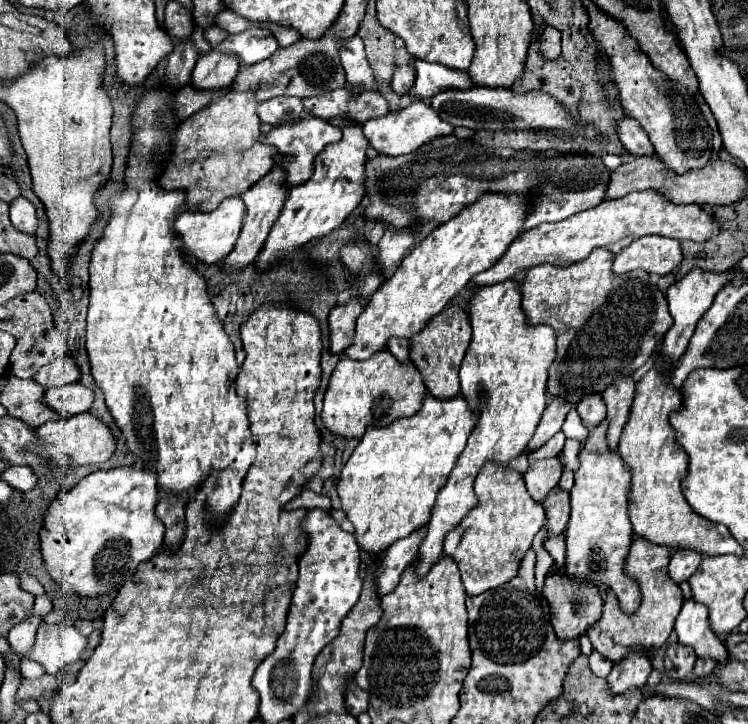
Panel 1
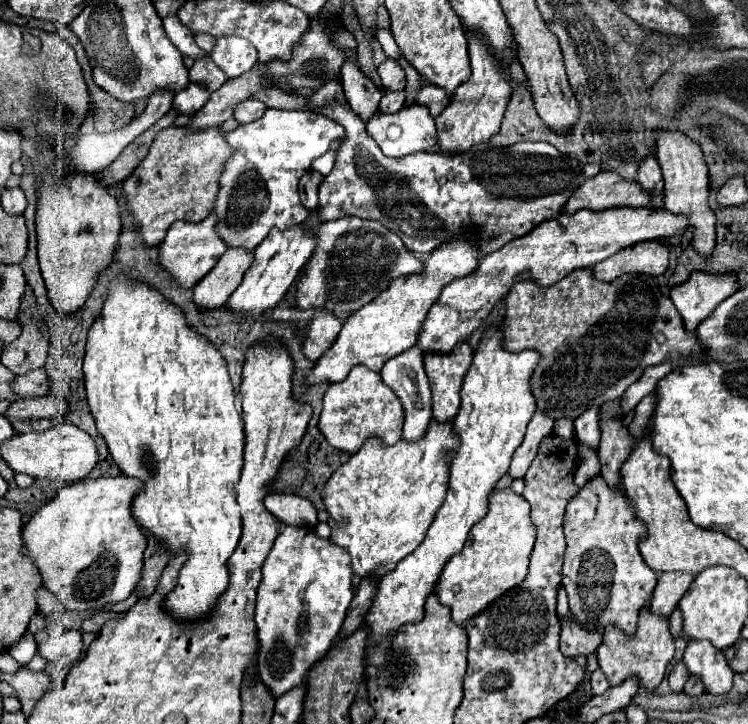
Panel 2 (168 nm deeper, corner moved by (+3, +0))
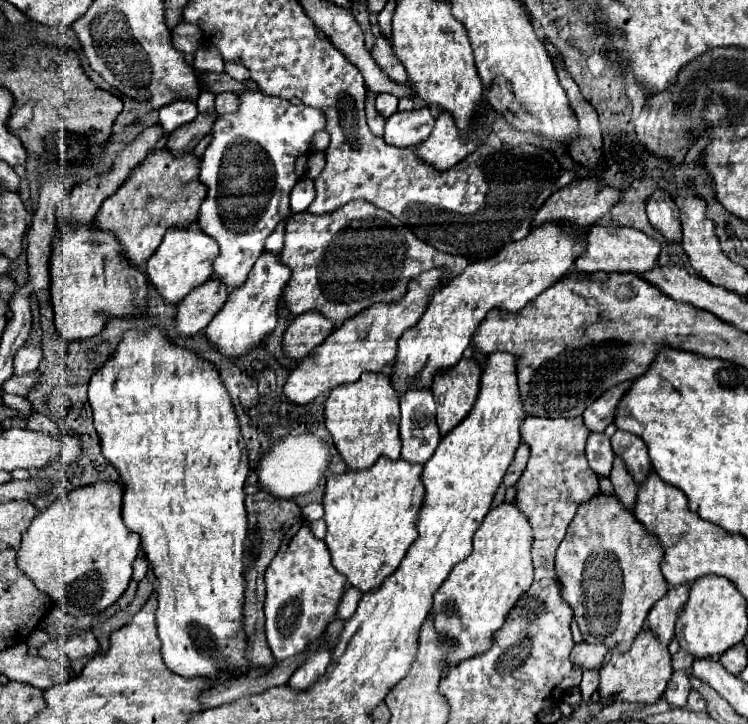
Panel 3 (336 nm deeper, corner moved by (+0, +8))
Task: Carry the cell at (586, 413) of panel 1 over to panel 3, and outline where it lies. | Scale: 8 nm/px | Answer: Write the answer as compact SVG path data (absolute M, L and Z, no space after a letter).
M590 432L588 442L586 442L586 458L590 468L600 474L600 476L608 476L610 468L612 468L612 460L614 460L614 452L610 446L610 438L604 432Z

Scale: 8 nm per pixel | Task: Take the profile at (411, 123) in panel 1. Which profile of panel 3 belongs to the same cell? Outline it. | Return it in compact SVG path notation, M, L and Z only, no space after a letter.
M418 108L408 112L394 112L386 118L384 140L396 148L418 146L430 136L434 128L434 116L430 108Z

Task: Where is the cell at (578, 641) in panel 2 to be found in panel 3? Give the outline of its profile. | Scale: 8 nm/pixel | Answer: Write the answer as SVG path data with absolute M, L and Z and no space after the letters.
M580 642L572 648L572 654L570 654L570 660L576 664L576 666L582 666L582 668L596 668L602 664L602 658L604 654L608 652L608 648L604 648L604 644L586 644L586 642Z

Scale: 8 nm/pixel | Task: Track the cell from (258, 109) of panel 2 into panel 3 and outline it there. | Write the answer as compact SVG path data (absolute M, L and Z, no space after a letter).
M224 92L216 96L216 114L236 112L238 106L240 106L240 98L236 92Z

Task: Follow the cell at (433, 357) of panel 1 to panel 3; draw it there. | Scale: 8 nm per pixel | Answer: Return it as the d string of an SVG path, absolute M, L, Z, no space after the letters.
M460 358L456 368L450 368L444 376L436 376L432 392L438 404L438 428L442 436L470 412L478 396L480 374L482 368L474 358Z

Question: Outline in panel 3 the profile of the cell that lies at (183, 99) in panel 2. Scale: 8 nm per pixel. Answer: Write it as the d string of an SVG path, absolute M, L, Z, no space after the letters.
M176 100L176 104L168 104L168 108L160 108L160 124L164 134L174 132L178 126L192 122L198 116L198 108L194 100Z

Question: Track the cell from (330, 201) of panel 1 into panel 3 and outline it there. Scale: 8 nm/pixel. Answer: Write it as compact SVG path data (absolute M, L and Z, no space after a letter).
M264 250L260 254L260 258L256 260L252 272L248 274L248 280L244 284L240 284L240 288L236 288L236 292L230 292L230 296L228 296L226 304L222 306L222 310L214 316L214 320L204 330L208 340L214 346L218 346L220 352L228 358L240 356L248 348L262 342L262 338L266 334L270 334L276 326L278 300L280 300L290 276L292 276L292 272L280 260L280 254L272 254L272 252Z

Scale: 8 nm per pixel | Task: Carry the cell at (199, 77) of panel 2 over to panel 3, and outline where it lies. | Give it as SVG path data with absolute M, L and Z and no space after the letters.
M200 88L200 96L198 96L198 100L196 100L196 104L198 104L198 110L200 112L214 112L214 98L216 98L216 94L214 92L208 92L208 90L204 90L204 88Z

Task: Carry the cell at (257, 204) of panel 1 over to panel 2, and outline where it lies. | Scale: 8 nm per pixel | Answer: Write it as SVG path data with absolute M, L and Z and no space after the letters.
M229 248L225 256L221 256L217 268L193 288L193 302L205 310L217 310L225 300L235 292L241 284L243 274L253 262L251 252L237 252L237 248Z

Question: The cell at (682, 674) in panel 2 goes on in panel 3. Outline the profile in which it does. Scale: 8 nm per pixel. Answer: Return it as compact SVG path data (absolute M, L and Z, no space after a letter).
M676 670L666 686L666 700L676 706L676 708L682 708L686 706L686 698L688 698L688 692L690 692L690 680L688 680L688 670Z

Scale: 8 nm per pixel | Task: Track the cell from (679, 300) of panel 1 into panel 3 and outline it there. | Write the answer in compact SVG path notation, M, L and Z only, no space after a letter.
M626 380L624 384L618 384L616 388L610 388L594 404L590 404L584 410L582 416L584 416L584 424L588 426L588 430L592 430L592 432L604 432L606 426L610 426L614 422L616 408L618 408L620 400L626 396L630 384L632 382Z

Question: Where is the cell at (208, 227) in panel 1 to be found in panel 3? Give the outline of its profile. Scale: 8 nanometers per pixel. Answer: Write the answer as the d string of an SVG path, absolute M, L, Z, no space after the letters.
M170 228L158 250L152 254L152 258L148 258L146 272L162 298L172 304L178 304L192 288L200 286L212 276L212 260L216 260L216 252L216 240L204 236L200 228Z

